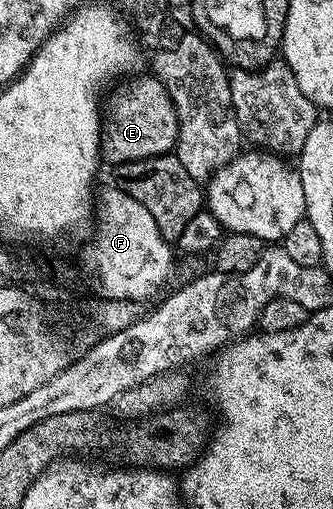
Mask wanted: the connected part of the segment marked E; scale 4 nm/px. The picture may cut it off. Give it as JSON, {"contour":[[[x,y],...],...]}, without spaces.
{"contour":[[[130,76],[117,83],[122,85],[115,86],[113,94],[110,97],[108,94],[107,97],[107,108],[103,113],[101,155],[113,167],[122,165],[124,161],[173,153],[177,143],[179,123],[175,115],[175,105],[167,95],[167,87],[163,87],[158,77],[137,76]]]}

